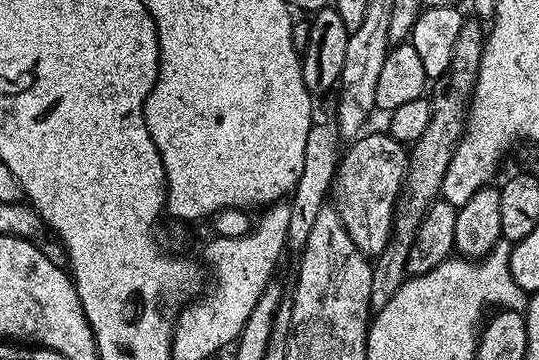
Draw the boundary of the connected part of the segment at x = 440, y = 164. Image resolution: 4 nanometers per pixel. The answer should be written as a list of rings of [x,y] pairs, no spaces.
[[[477,17],[464,18],[461,32],[457,35],[456,44],[453,45],[453,58],[450,67],[445,75],[432,82],[429,91],[431,115],[428,128],[410,146],[406,181],[396,199],[391,239],[385,249],[372,262],[371,280],[369,281],[369,301],[372,312],[379,311],[385,305],[389,305],[389,297],[393,297],[393,293],[397,293],[397,289],[401,289],[401,285],[409,277],[407,263],[413,237],[416,236],[416,231],[420,228],[424,213],[428,211],[429,205],[434,203],[442,192],[451,153],[466,127],[467,109],[470,107],[476,78],[479,76],[484,38],[485,27],[482,20]]]

